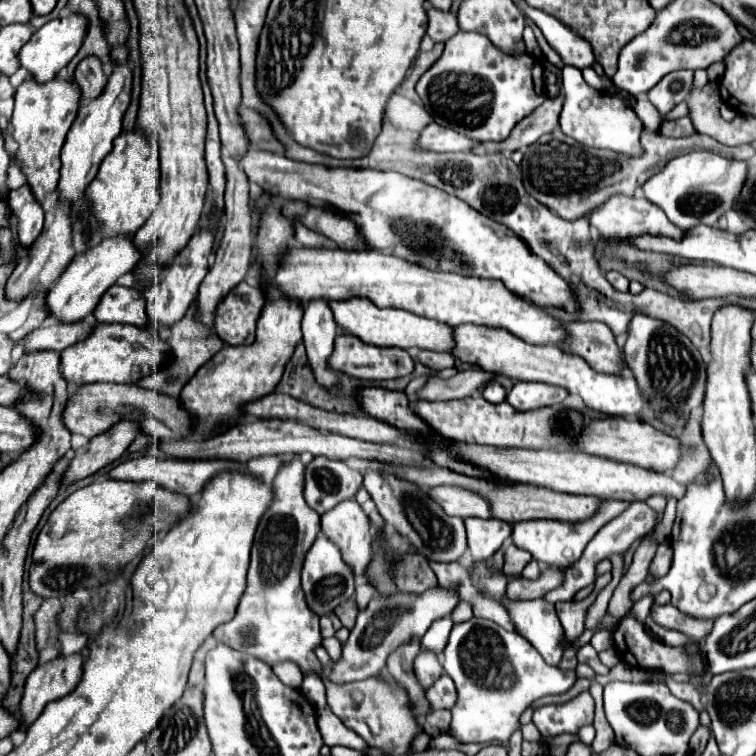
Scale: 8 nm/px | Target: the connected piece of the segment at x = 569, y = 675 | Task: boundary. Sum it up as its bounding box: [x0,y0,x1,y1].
[442,618,576,744]

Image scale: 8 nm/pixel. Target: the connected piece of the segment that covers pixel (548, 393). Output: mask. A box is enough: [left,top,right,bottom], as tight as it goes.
[506,382,568,410]

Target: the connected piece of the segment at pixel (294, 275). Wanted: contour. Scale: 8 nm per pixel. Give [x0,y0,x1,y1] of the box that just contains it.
[274,248,564,344]

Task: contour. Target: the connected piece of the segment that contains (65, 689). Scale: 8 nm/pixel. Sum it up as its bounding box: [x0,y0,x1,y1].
[20,654,84,730]

